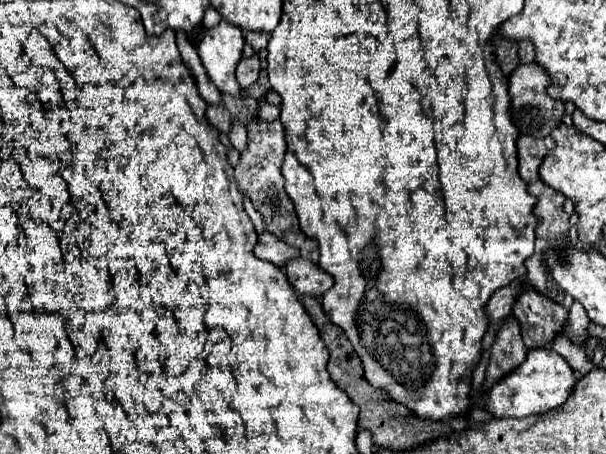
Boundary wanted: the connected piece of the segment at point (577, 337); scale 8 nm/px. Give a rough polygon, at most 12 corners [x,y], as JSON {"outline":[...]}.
{"outline":[[579,301],[569,309],[565,329],[573,343],[585,341],[589,327],[587,311]]}

